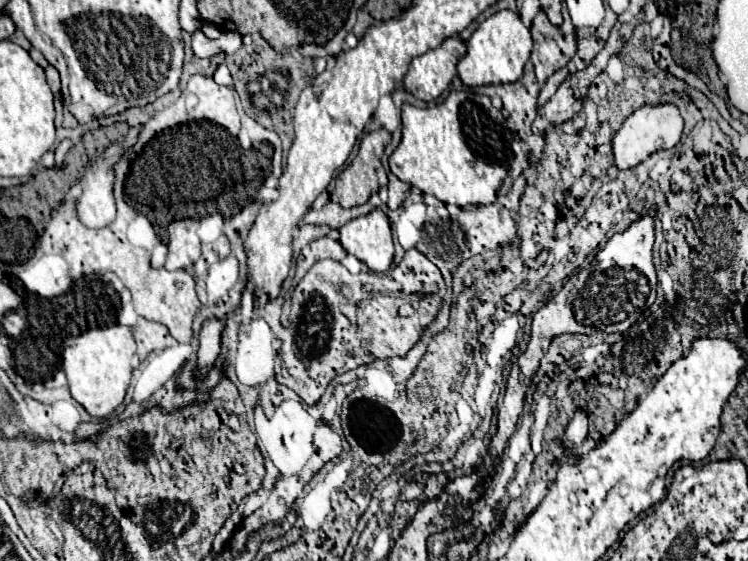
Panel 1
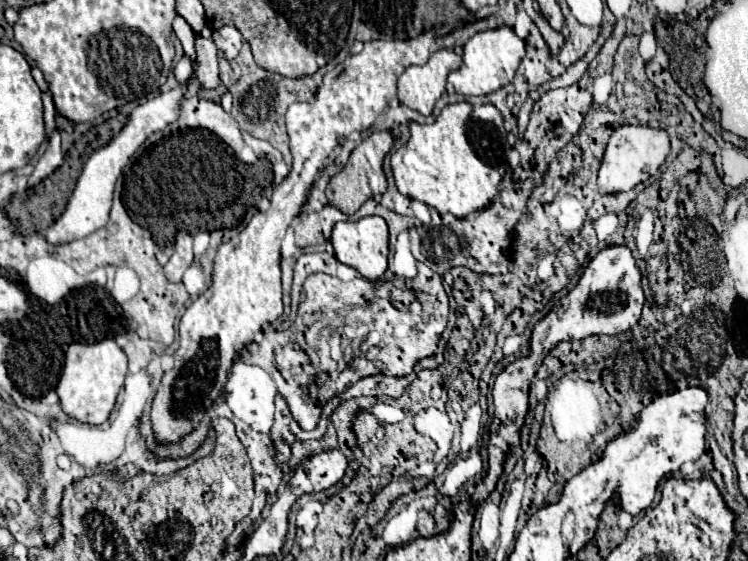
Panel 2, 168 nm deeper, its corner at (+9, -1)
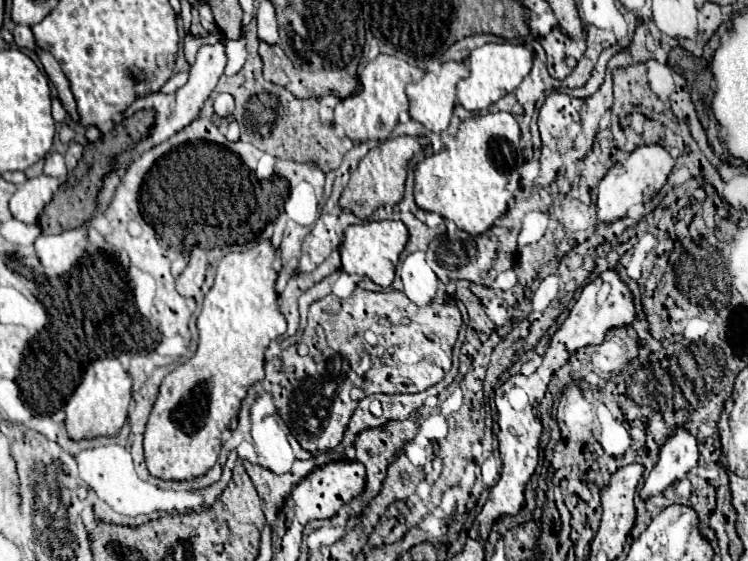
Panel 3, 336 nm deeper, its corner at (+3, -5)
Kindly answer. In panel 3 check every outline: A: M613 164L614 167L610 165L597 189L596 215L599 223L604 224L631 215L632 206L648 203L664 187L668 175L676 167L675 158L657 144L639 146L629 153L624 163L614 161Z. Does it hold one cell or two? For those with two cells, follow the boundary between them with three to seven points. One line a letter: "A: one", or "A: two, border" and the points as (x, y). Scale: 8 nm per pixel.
A: one

